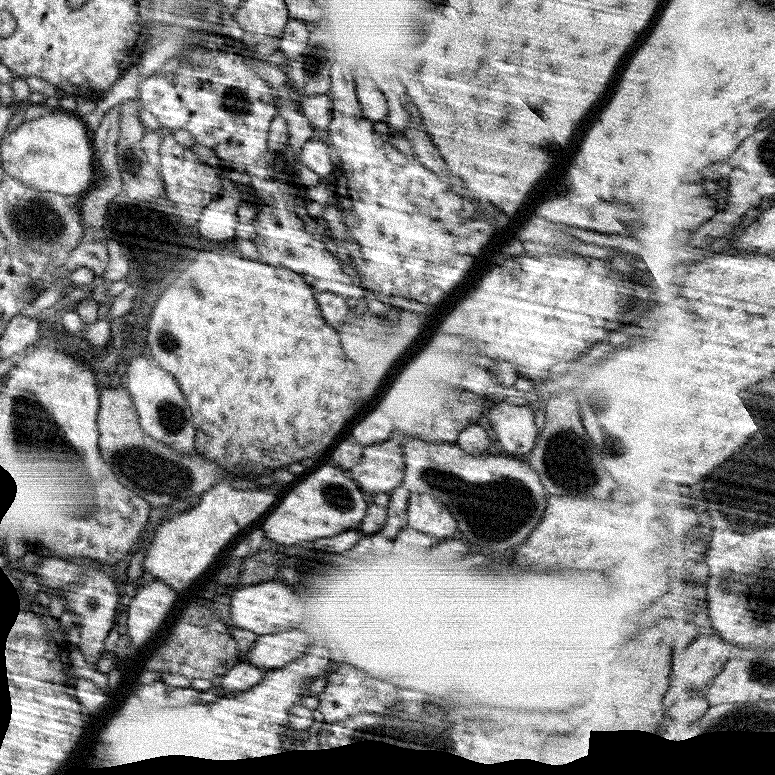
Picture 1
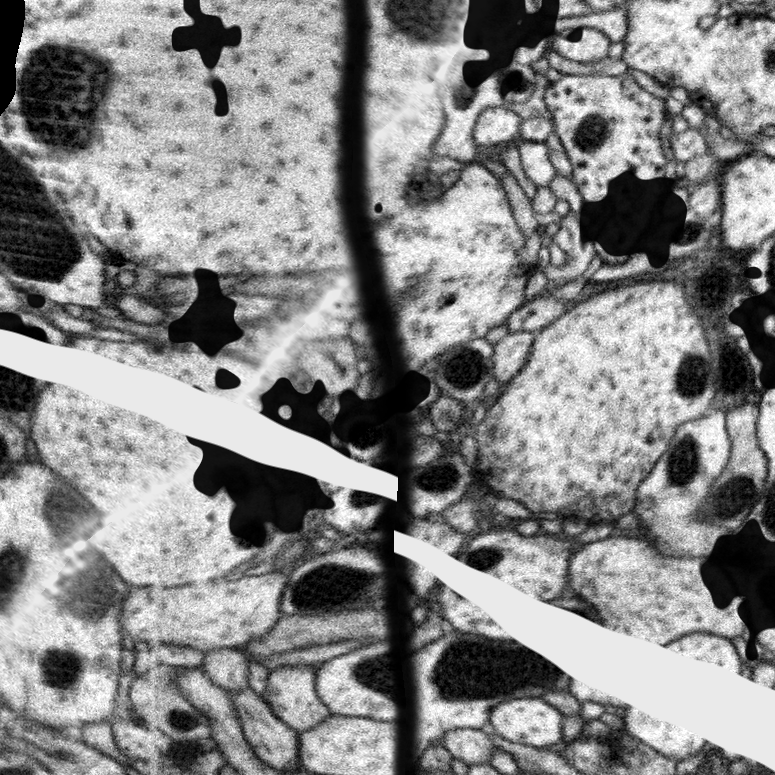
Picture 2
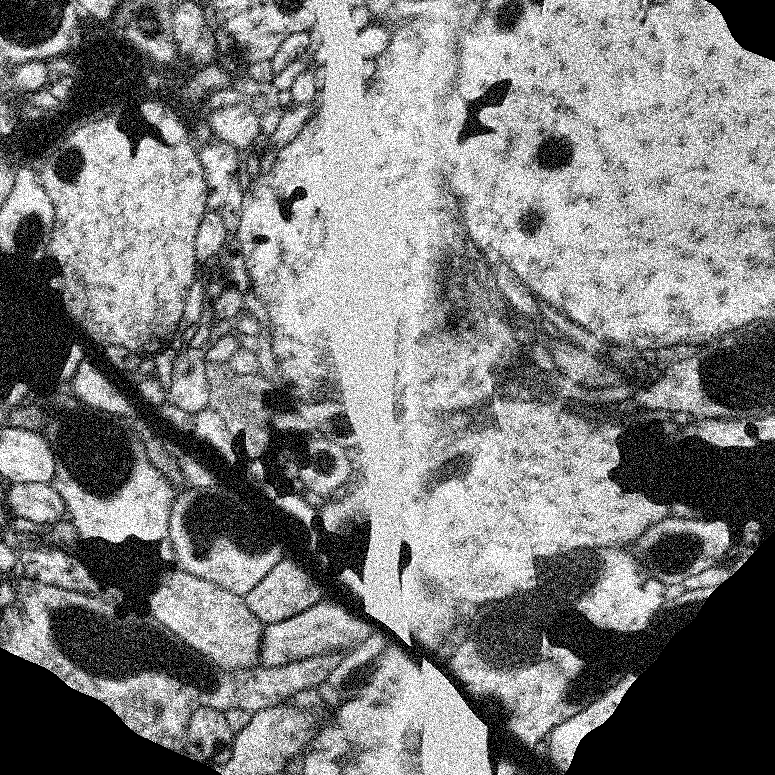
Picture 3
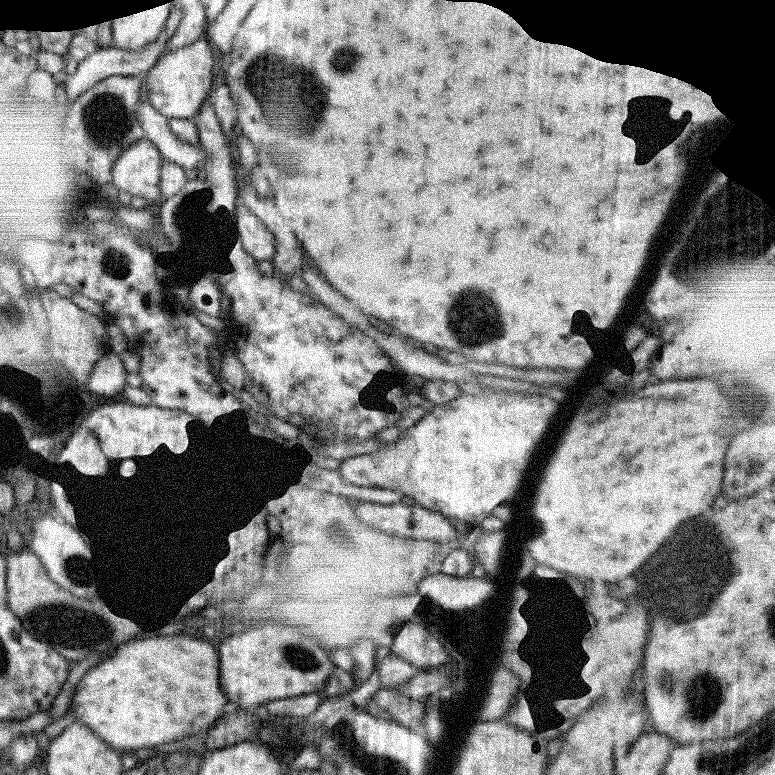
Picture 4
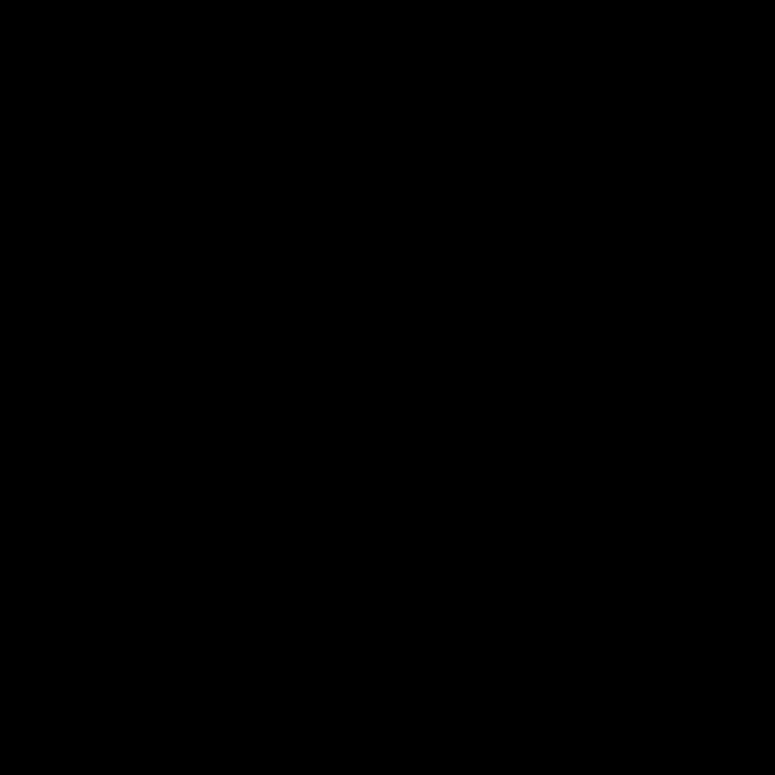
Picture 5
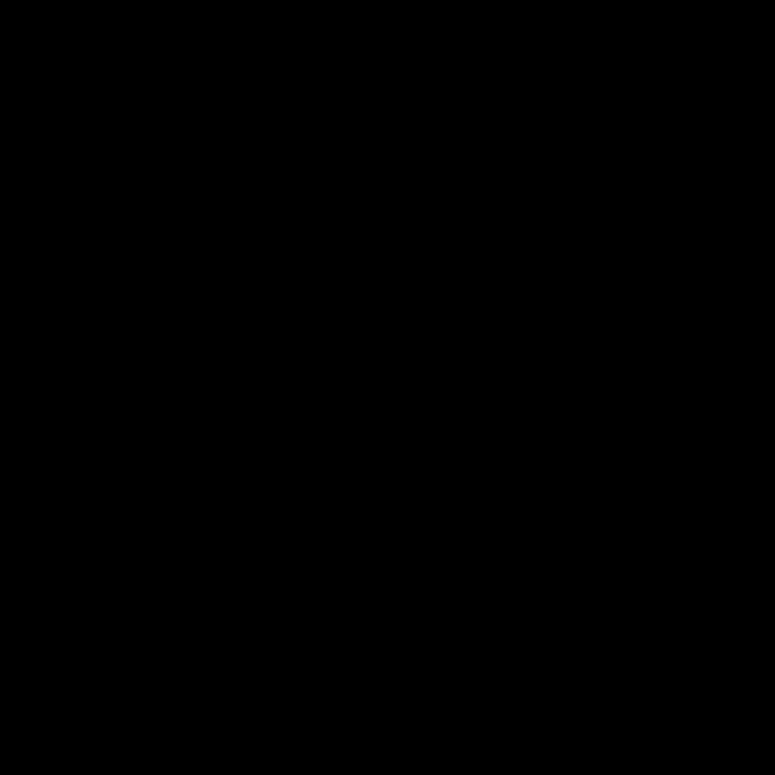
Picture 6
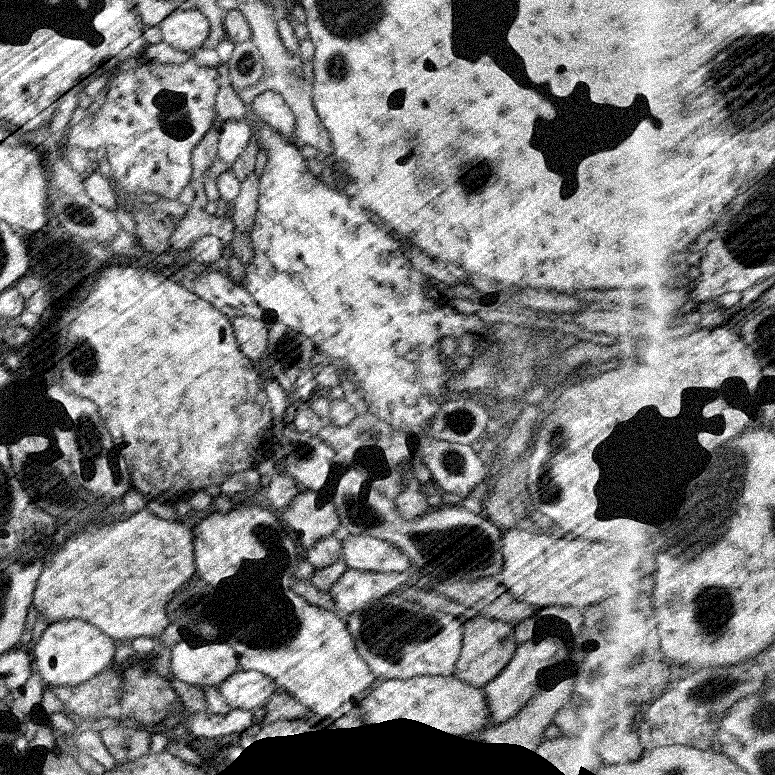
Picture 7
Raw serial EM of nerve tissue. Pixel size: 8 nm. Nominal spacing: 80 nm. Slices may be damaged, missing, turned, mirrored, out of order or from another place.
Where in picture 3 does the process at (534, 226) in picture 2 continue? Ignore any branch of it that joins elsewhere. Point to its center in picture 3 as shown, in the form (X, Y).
(292, 125)

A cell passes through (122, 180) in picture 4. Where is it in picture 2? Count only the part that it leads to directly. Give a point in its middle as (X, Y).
(585, 45)

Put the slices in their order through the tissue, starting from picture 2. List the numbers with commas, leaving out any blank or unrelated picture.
2, 7, 3, 1, 4

